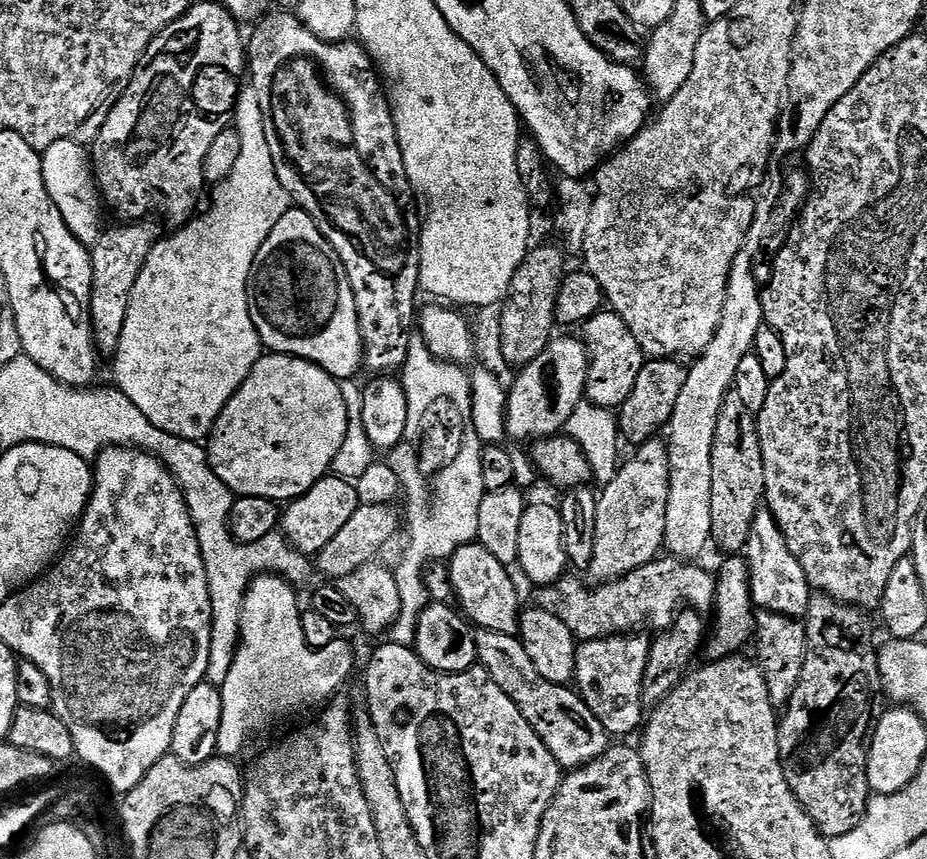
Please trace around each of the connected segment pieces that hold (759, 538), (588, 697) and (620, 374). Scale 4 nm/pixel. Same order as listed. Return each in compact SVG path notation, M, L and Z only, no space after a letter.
M766 508L757 509L747 530L742 556L748 568L749 590L756 608L787 615L791 613L800 594L802 573L797 559L790 554L784 535Z
M640 634L601 636L583 641L576 650L575 691L612 738L635 733L642 724L640 682L646 678L649 641L636 635Z
M601 310L583 325L583 339L588 352L588 380L586 383L587 403L597 404L603 408L619 409L626 400L642 363L642 353L634 334L622 322L617 312Z

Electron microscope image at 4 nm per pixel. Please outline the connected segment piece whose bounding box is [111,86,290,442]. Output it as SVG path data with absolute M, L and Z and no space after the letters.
M250 86L241 87L240 97L236 100L236 111L234 113L234 127L238 138L242 142L242 151L238 153L238 162L234 165L232 173L225 180L215 185L212 196L212 205L208 208L205 216L197 215L189 219L172 237L162 238L150 250L150 258L146 258L146 266L138 274L138 282L134 282L134 290L130 294L130 306L126 310L126 326L122 326L122 338L116 347L116 354L111 361L112 376L115 387L119 388L158 430L166 430L166 434L174 434L178 438L186 438L197 442L204 442L212 435L212 428L216 425L216 419L222 414L226 402L246 382L250 370L259 362L262 355L262 345L260 335L254 326L254 318L250 318L250 306L248 305L248 279L250 270L254 266L254 258L258 250L262 250L262 242L270 238L270 230L278 226L278 222L288 213L290 207L290 197L278 182L276 171L274 170L274 158L270 158L270 146L266 146L266 126L262 122L262 106L258 102L258 94Z

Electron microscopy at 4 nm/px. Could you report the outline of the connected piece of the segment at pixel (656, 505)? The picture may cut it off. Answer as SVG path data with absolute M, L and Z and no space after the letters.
M645 439L641 443L644 445L617 467L616 476L610 483L599 489L596 514L592 517L590 529L590 555L586 561L593 581L605 582L619 578L657 559L656 547L659 549L664 543L664 507L668 501L668 445L663 439L656 439Z

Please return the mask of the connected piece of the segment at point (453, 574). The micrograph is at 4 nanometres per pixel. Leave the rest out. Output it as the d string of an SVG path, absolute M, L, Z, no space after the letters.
M478 542L463 544L453 552L446 564L448 578L452 582L455 599L463 615L476 628L489 628L495 632L513 633L518 626L518 607L516 608L516 588L508 577L509 569L490 550Z

